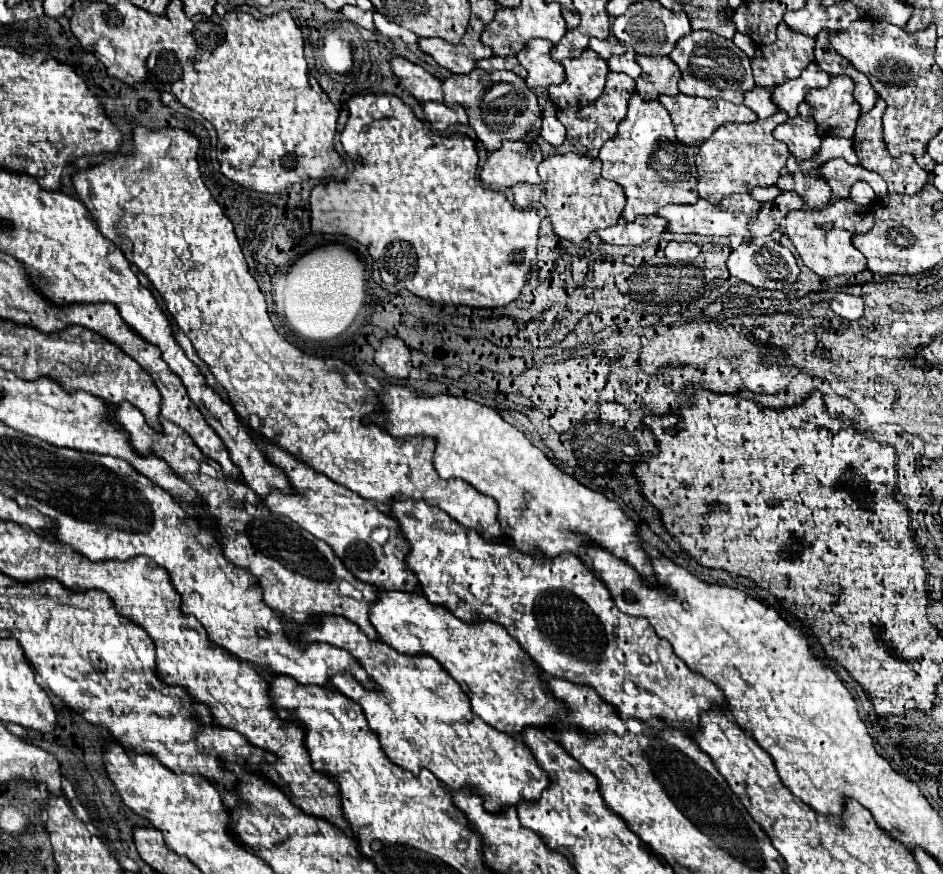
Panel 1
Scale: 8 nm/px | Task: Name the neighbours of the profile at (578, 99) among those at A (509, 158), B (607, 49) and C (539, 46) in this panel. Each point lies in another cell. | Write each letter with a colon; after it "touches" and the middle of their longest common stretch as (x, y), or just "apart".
A: apart
B: touches (597, 54)
C: touches (563, 79)

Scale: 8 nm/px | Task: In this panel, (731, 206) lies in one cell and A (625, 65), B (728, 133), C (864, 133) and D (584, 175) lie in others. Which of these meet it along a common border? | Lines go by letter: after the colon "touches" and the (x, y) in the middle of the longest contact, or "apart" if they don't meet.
A: apart
B: touches (722, 198)
C: apart
D: apart

